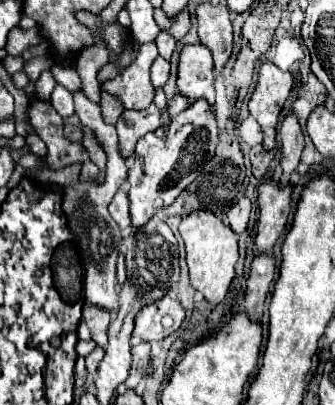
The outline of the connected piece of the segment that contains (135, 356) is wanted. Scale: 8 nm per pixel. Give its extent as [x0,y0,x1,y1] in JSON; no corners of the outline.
[126,342,150,388]

